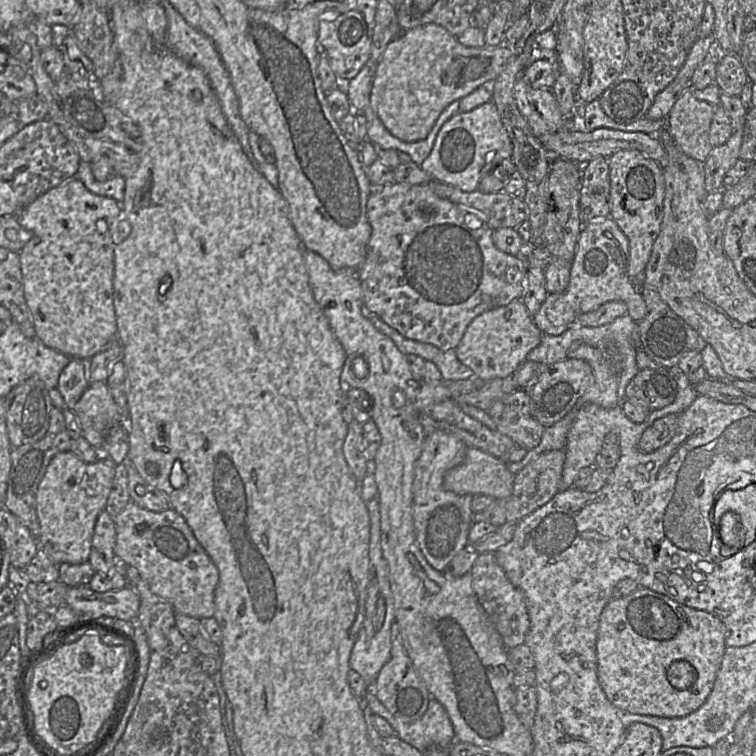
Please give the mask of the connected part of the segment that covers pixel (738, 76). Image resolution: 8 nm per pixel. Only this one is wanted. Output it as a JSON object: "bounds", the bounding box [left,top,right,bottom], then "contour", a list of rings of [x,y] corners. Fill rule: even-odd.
{"bounds":[714,53,748,96],"contour":[[[733,53],[724,54],[718,63],[714,80],[721,93],[739,96],[747,81],[748,75],[739,57]]]}

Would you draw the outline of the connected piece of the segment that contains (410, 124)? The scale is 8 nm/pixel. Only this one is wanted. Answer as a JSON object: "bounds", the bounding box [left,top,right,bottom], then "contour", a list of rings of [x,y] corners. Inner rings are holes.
{"bounds":[370,24,512,142],"contour":[[[426,24],[401,32],[385,48],[375,70],[370,105],[386,129],[404,142],[427,137],[441,112],[453,101],[467,96],[479,86],[490,85],[504,70],[512,55],[512,46],[466,47],[444,27]]]}

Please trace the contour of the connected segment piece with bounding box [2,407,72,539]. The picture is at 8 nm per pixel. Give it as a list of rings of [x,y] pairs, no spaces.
[[[53,407],[50,413],[49,428],[45,436],[35,443],[12,448],[11,469],[7,481],[6,497],[2,506],[18,517],[36,539],[40,535],[40,525],[36,512],[38,486],[51,459],[57,453],[69,451],[71,440],[62,410]]]

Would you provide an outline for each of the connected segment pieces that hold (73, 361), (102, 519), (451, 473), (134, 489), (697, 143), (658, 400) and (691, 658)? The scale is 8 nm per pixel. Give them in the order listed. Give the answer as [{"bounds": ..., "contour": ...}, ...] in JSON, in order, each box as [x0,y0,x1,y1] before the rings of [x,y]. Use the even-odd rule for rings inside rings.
[{"bounds":[58,357,88,409],"contour":[[[71,357],[58,380],[58,390],[64,399],[66,408],[74,409],[88,385],[87,361]]]},{"bounds":[89,509,120,573],"contour":[[[104,509],[95,524],[89,556],[89,563],[95,572],[105,573],[112,567],[120,565],[114,552],[115,542],[115,521]]]},{"bounds":[443,447,514,499],"contour":[[[468,447],[464,461],[445,473],[443,487],[459,495],[485,494],[502,499],[512,494],[514,478],[502,459]]]},{"bounds":[128,464,171,512],"contour":[[[128,464],[128,491],[130,501],[143,509],[161,512],[171,508],[167,495],[147,483],[130,464]]]},{"bounds":[666,90,715,163],"contour":[[[687,90],[676,100],[666,118],[666,127],[674,141],[687,156],[702,163],[708,158],[714,147],[709,140],[709,130],[714,111],[715,106],[698,100],[691,90]]]},{"bounds":[627,367,677,411],"contour":[[[660,367],[641,369],[628,383],[627,398],[644,402],[651,411],[662,409],[674,402],[677,395],[675,369]]]},{"bounds":[596,587,727,717],"contour":[[[639,587],[625,597],[612,598],[601,613],[596,644],[599,683],[609,701],[629,713],[684,717],[702,706],[711,693],[727,647],[726,637],[727,627],[715,615]]]}]

